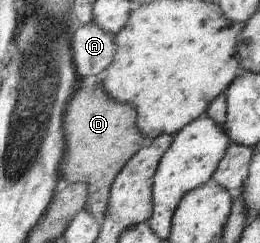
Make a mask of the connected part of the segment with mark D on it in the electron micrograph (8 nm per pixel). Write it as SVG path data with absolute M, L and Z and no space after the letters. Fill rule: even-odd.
M101 81L79 89L67 106L64 115L67 153L62 161L61 177L67 179L67 183L81 182L89 186L86 208L96 215L101 225L110 207L110 189L115 179L127 163L149 144L149 138L139 131L137 120L135 107L112 99Z

